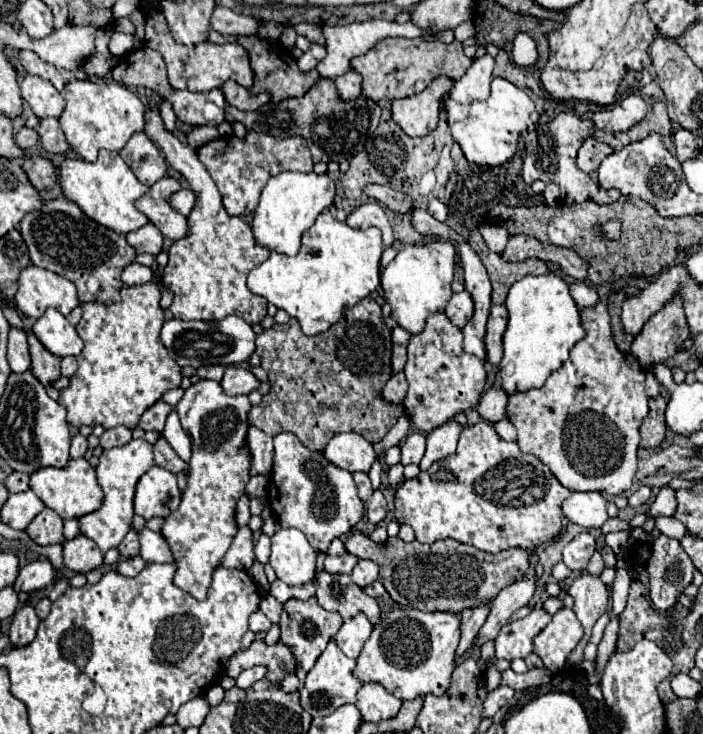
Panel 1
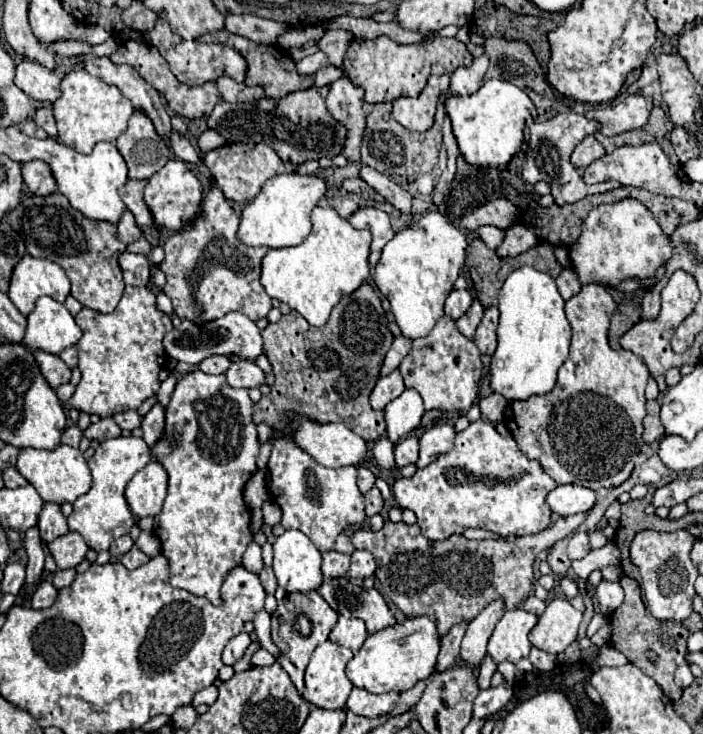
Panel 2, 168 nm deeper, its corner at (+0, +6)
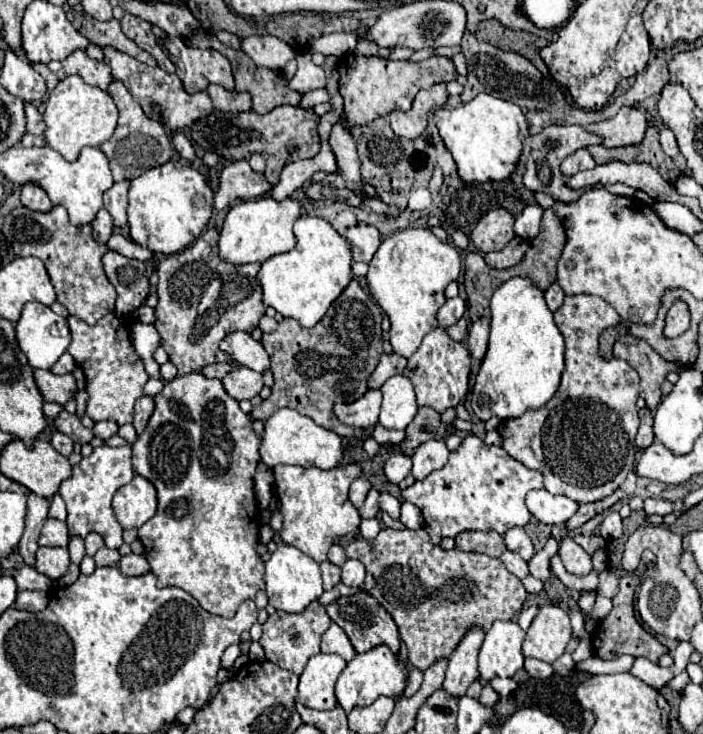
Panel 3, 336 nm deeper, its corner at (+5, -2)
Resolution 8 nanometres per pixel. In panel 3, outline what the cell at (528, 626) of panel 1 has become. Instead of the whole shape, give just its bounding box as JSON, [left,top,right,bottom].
[479,621,525,681]

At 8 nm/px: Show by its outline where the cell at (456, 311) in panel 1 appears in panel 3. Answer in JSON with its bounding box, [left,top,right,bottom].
[437,297,465,329]

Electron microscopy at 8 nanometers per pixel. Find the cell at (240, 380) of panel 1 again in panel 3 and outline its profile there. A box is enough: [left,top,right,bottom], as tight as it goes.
[223,367,263,401]

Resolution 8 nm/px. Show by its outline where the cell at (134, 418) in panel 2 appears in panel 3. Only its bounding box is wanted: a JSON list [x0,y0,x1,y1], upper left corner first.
[93,421,117,439]

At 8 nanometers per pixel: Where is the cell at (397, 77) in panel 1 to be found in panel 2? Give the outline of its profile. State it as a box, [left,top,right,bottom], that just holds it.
[344,35,472,103]

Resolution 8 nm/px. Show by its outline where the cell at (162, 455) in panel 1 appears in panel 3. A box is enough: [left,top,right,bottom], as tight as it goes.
[133,397,155,433]

